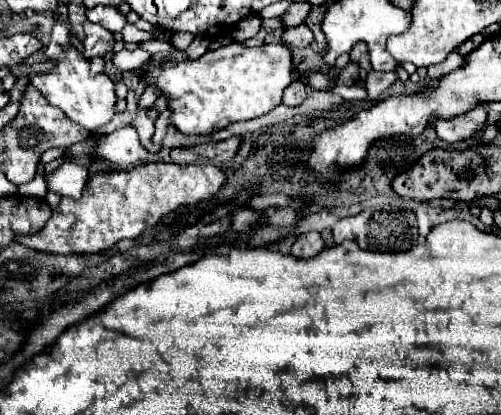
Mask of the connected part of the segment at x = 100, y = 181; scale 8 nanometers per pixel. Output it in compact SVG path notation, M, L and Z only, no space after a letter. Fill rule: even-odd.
M194 161L188 165L176 163L144 163L132 169L112 169L112 171L98 171L88 177L86 189L80 199L62 197L58 207L52 209L52 217L46 225L34 235L16 237L20 245L26 245L36 251L44 253L58 253L58 255L74 255L74 253L102 253L110 249L114 243L122 239L136 239L146 227L154 227L162 217L176 209L192 209L202 199L210 199L224 183L224 173L214 167L210 161Z

